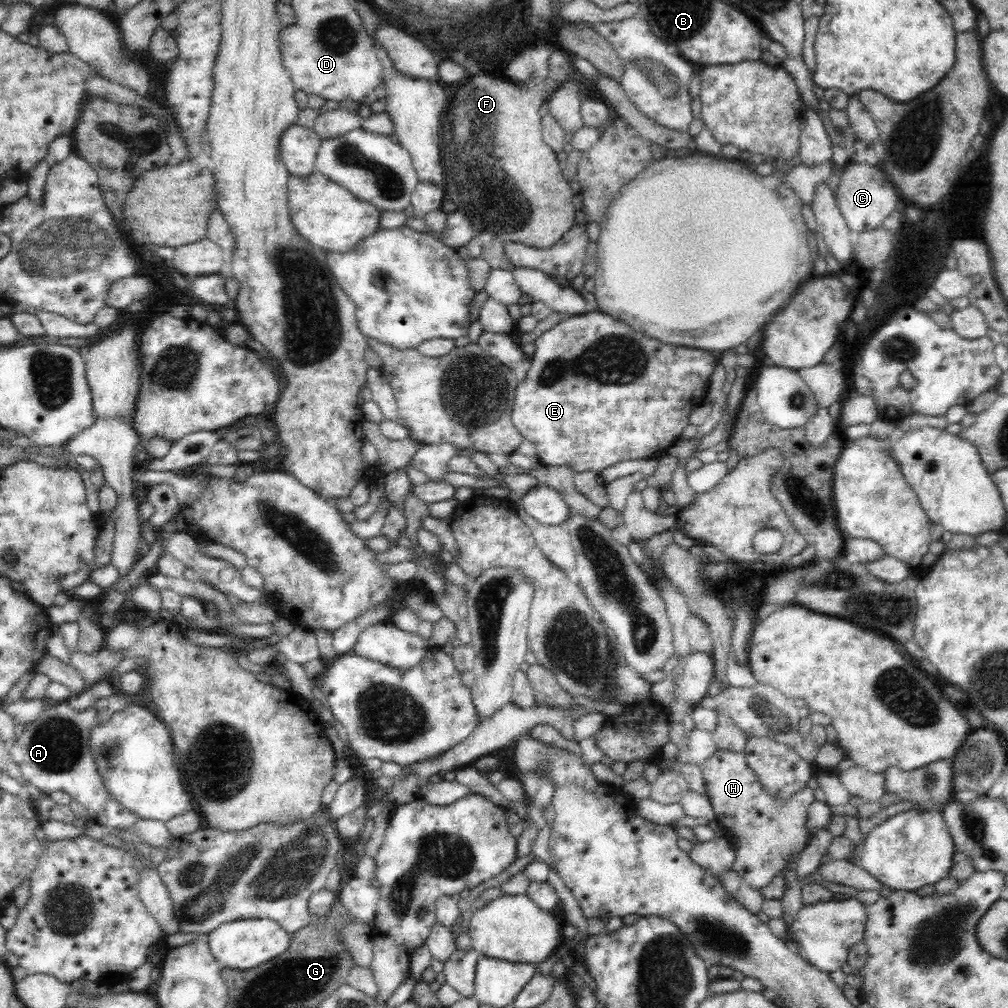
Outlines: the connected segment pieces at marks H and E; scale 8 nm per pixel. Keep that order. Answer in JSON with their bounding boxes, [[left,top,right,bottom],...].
[[700,749,817,889],[512,311,718,473]]

